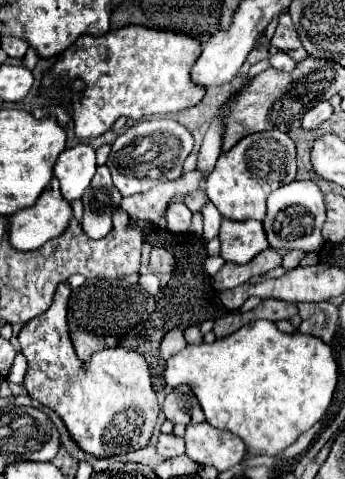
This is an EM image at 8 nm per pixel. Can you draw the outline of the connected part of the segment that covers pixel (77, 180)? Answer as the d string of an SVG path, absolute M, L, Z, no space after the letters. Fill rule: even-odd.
M80 144L64 150L54 166L54 176L60 182L60 192L64 200L68 202L80 200L84 190L90 186L94 172L96 172L96 156L92 146Z

